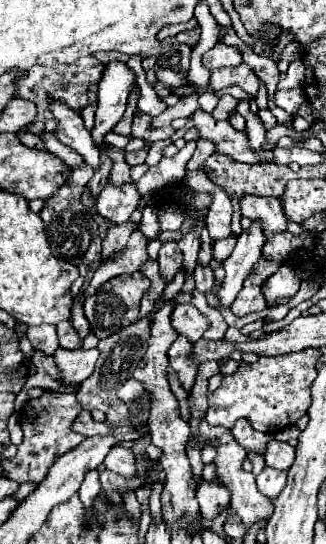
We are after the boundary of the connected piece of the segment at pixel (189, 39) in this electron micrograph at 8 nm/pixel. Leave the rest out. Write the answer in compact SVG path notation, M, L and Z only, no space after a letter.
M201 27L197 31L183 31L183 33L179 33L177 41L185 43L185 45L189 45L193 49L197 45L197 41L199 41L199 35L201 35Z

